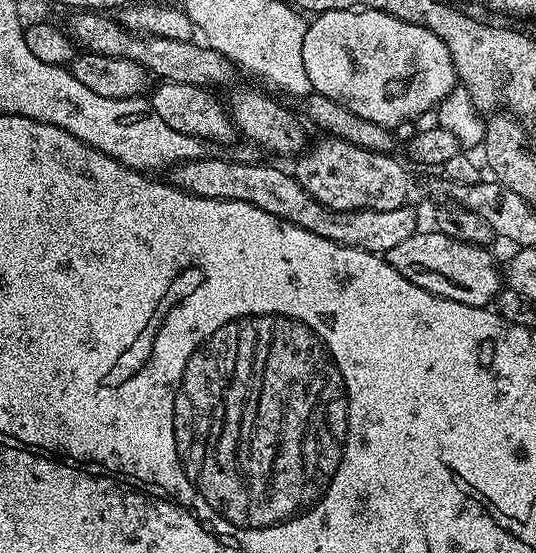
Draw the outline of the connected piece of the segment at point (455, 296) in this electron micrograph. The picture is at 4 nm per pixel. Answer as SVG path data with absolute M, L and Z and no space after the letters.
M434 228L428 230L428 234L416 232L409 236L409 240L389 248L385 255L389 265L397 268L409 284L417 284L417 288L425 288L425 292L433 292L461 304L490 307L501 289L501 266L495 263L494 256L490 254L492 251L474 242L453 240L453 236L445 236Z

